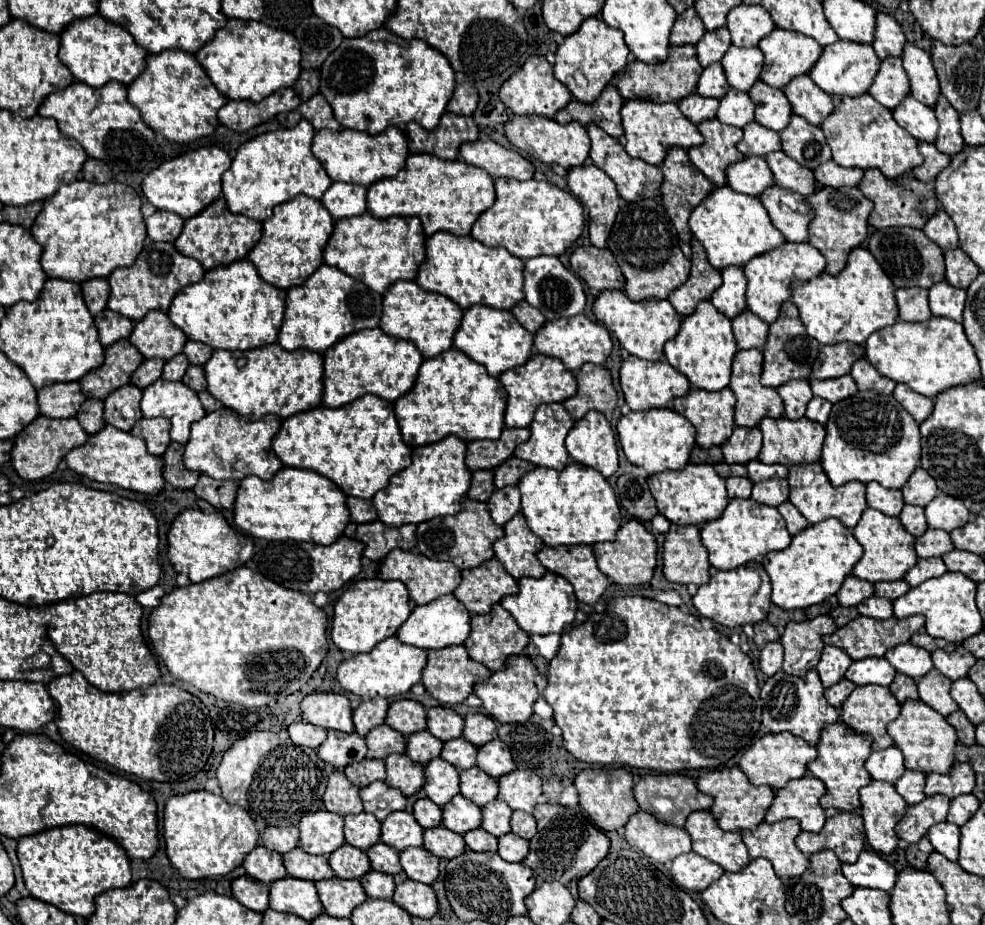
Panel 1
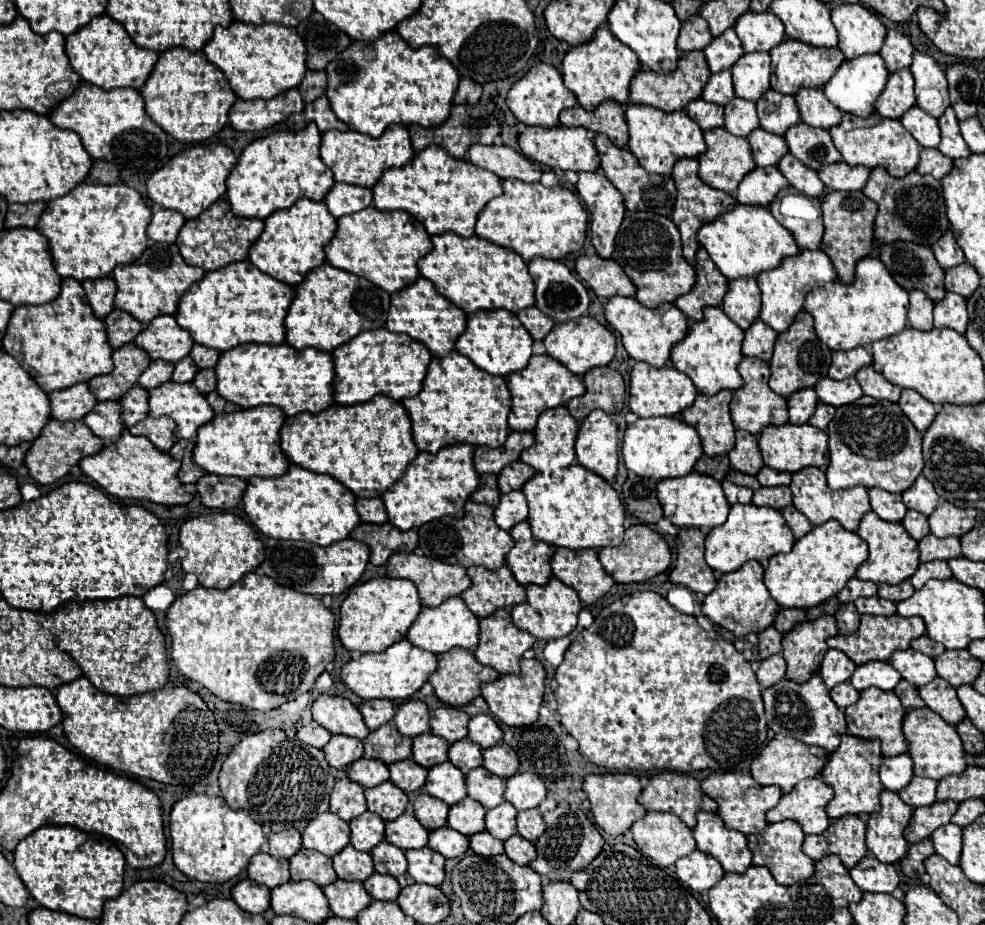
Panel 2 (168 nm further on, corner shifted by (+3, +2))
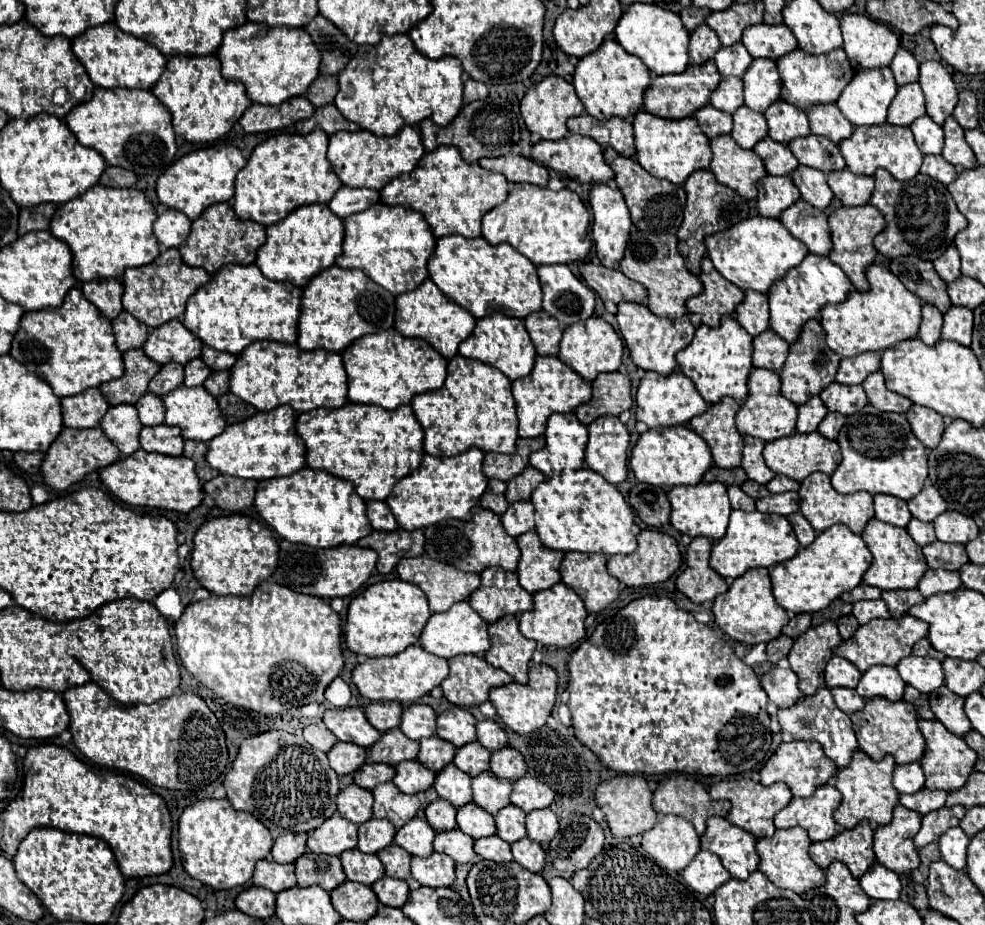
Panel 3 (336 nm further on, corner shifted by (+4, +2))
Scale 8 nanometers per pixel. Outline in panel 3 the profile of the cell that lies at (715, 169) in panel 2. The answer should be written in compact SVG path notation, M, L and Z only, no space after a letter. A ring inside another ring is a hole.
M719 135L711 139L713 159L711 159L711 173L719 183L729 185L737 195L745 199L755 199L755 183L767 175L761 157L751 151L737 147L731 135Z

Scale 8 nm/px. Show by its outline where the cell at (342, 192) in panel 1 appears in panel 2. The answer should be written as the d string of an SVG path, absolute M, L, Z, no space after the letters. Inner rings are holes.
M334 183L330 193L326 195L324 203L328 205L328 211L340 219L344 215L356 213L366 209L372 203L372 191L358 185L346 185L346 183Z

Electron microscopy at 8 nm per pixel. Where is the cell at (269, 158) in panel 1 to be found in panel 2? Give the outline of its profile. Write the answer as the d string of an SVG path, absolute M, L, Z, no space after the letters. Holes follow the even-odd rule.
M308 123L302 131L274 131L266 137L256 139L250 143L236 167L234 173L230 173L226 185L228 185L228 201L232 205L234 215L238 217L256 217L266 219L274 211L288 209L298 199L306 197L312 201L322 201L326 197L326 191L332 189L334 177L332 171L322 163L318 151L320 151L320 131L314 127L314 123Z

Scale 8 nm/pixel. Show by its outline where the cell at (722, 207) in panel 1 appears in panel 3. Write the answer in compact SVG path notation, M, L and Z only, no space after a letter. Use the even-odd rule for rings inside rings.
M761 215L743 219L741 223L729 227L729 231L721 231L721 235L709 235L705 243L715 269L727 281L743 291L753 289L759 293L767 293L779 277L801 263L809 253L807 247L779 223L779 219L765 219Z

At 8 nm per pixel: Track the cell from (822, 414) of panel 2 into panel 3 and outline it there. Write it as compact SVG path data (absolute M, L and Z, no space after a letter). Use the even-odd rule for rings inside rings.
M829 411L829 415L825 415L825 419L821 421L821 427L817 427L817 431L827 439L837 439L837 433L839 433L843 423L845 423L843 415L837 415L837 413Z

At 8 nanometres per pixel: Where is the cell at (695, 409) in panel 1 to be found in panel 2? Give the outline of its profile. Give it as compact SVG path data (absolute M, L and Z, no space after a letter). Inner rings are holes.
M720 391L712 397L698 395L694 407L688 407L682 413L682 419L690 423L704 445L704 453L708 457L728 455L734 449L734 425L730 419L730 401L732 391Z

